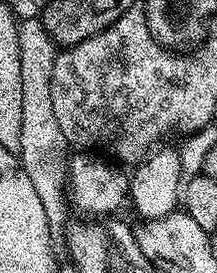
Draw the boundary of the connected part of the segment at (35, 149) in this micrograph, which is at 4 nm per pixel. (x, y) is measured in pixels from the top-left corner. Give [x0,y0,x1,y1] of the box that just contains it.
[18,19,70,250]

